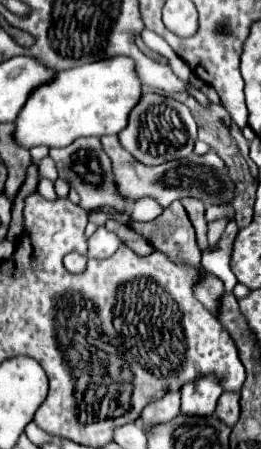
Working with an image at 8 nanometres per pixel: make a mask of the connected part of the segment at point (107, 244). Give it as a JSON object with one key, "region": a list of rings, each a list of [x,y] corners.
{"region":[[[98,227],[94,231],[94,235],[88,239],[88,257],[92,257],[92,259],[112,257],[122,245],[124,243],[116,233],[108,231],[106,227]]]}

